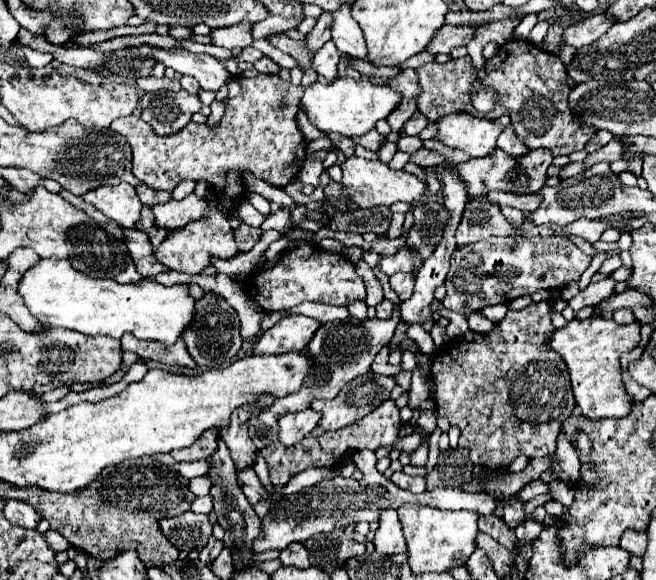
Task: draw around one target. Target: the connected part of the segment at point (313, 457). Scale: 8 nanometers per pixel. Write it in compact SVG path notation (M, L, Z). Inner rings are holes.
M386 399L378 409L368 413L362 421L348 425L346 429L324 431L324 429L316 427L298 445L292 445L292 447L278 445L278 461L266 461L268 469L270 469L270 481L272 481L274 487L282 487L296 473L306 471L308 467L332 467L332 465L336 465L342 459L344 453L360 451L360 449L376 451L382 445L392 445L398 439L398 423L400 423L400 415L398 415L396 403L392 399Z

